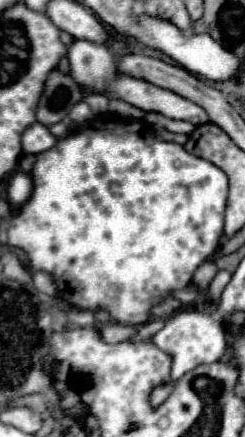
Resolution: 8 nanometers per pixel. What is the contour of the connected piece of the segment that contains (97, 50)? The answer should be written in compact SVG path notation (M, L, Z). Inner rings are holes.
M74 40L72 46L68 48L70 76L74 76L74 82L82 90L98 92L104 96L114 96L114 98L120 98L136 108L146 110L146 112L158 112L158 114L172 118L172 120L186 120L186 122L192 122L194 126L208 122L204 108L178 96L176 92L170 92L166 88L158 88L154 84L146 84L146 80L134 80L134 76L118 76L118 72L114 72L114 60L116 60L114 54L106 46L98 46L98 44L86 42L86 40Z

